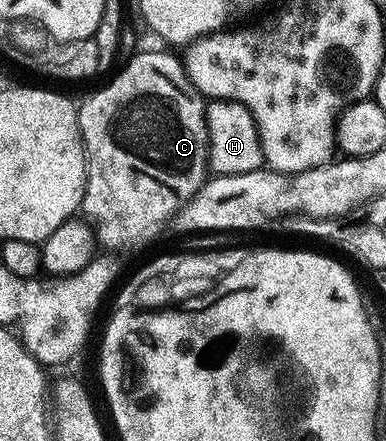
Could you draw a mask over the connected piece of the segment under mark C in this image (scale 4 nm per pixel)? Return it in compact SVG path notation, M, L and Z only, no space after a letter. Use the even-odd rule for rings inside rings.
M139 50L132 59L121 65L122 69L103 86L99 92L94 92L86 101L78 104L78 125L82 135L82 145L86 151L86 189L82 195L81 215L88 221L95 241L106 248L134 248L145 240L150 240L166 223L173 221L182 211L183 205L189 203L198 192L203 191L206 172L211 171L210 166L210 134L206 124L206 106L198 87L190 81L186 72L185 63L178 60L170 52L145 52Z

